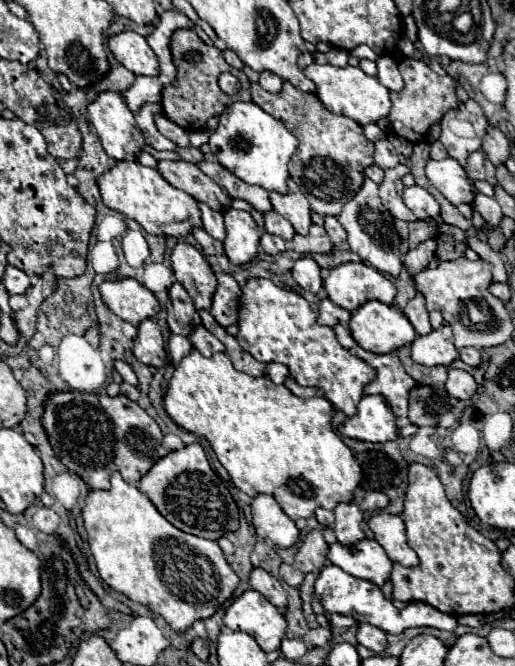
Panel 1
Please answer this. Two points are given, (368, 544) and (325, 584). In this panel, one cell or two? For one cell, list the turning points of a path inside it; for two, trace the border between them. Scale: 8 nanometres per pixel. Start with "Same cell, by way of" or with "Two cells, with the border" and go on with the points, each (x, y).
Two cells, with the border (329, 563), (337, 565), (340, 569), (354, 577), (371, 581), (381, 588)

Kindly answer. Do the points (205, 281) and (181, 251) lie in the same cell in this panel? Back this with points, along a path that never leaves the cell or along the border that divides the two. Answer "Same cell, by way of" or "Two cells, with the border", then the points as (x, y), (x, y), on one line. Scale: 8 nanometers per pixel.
Same cell, by way of (189, 270)

